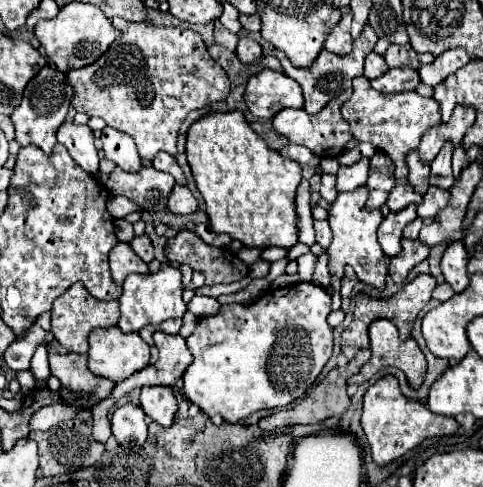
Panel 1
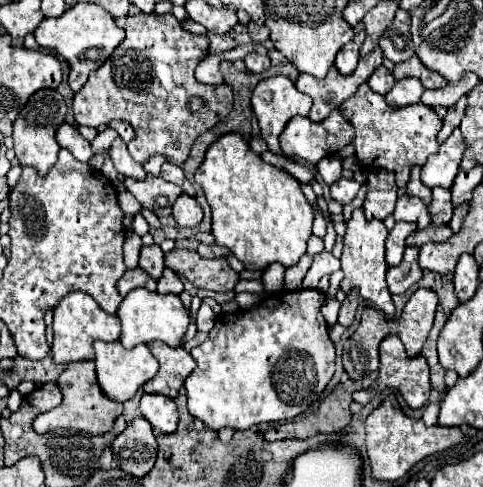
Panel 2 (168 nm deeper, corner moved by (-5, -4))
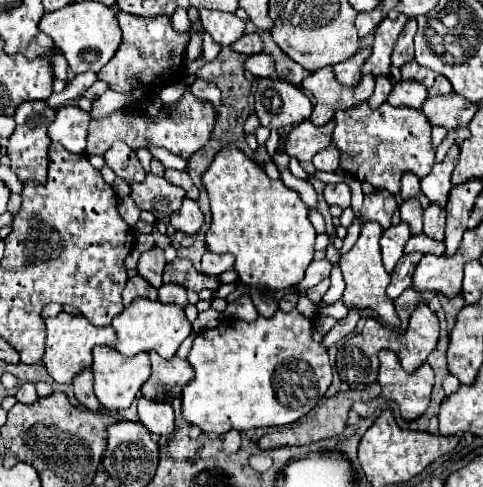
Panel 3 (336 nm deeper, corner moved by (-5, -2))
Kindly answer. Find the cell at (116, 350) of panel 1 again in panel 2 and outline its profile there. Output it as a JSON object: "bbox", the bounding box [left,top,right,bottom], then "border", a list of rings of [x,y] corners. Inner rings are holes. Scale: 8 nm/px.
{"bbox":[95,340,157,402],"border":[[[119,340],[115,342],[95,342],[95,364],[97,364],[97,380],[101,390],[117,402],[131,400],[139,386],[143,386],[151,376],[157,374],[157,358],[149,352],[147,344],[139,344],[137,348],[123,348]]]}

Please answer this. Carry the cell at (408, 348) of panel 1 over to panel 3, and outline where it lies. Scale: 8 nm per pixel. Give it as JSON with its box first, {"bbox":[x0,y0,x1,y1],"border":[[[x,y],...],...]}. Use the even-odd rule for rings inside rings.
{"bbox":[379,350,433,420],"border":[[[381,350],[379,354],[379,384],[385,400],[393,400],[399,404],[403,420],[419,418],[431,400],[433,390],[433,370],[429,364],[423,364],[413,374],[407,374],[397,354],[391,350]]]}

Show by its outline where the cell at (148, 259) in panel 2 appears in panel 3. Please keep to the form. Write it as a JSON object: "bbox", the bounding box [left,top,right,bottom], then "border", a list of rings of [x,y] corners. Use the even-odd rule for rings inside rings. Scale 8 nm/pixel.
{"bbox":[137,248,165,288],"border":[[[151,248],[151,250],[147,250],[147,252],[141,254],[137,272],[139,272],[139,276],[143,276],[151,286],[159,288],[159,286],[163,284],[163,282],[161,282],[163,268],[165,268],[163,250],[161,250],[161,248]]]}

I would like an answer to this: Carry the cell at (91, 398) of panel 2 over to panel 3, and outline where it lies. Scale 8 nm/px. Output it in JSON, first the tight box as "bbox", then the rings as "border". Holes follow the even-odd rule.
{"bbox":[73,370,101,410],"border":[[[83,370],[75,380],[73,380],[73,388],[75,388],[75,398],[89,410],[101,410],[101,404],[97,402],[97,396],[93,392],[93,372],[91,370]]]}

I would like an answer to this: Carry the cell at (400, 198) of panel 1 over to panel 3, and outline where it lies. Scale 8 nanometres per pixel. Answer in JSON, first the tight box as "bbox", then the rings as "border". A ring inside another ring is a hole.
{"bbox":[401,198,423,234],"border":[[[409,198],[401,204],[401,220],[409,224],[411,234],[421,234],[423,228],[423,208],[417,198]]]}

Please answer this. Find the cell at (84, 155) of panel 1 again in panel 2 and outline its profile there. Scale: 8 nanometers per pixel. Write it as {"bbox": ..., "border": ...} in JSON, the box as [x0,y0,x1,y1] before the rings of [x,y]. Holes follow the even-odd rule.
{"bbox":[57,122,95,164],"border":[[[67,122],[57,128],[57,142],[59,142],[61,148],[67,148],[79,162],[87,164],[95,156],[93,148],[91,148],[91,142],[85,140],[79,134],[79,130],[75,126],[67,124]]]}

